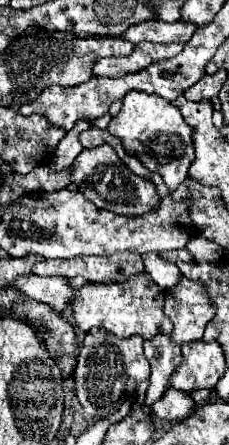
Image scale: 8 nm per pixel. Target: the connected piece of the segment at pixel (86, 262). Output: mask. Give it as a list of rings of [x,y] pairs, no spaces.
[[[118,252],[112,256],[90,256],[70,260],[42,260],[34,264],[38,276],[82,276],[88,282],[126,282],[130,276],[144,272],[142,258],[134,252]]]

